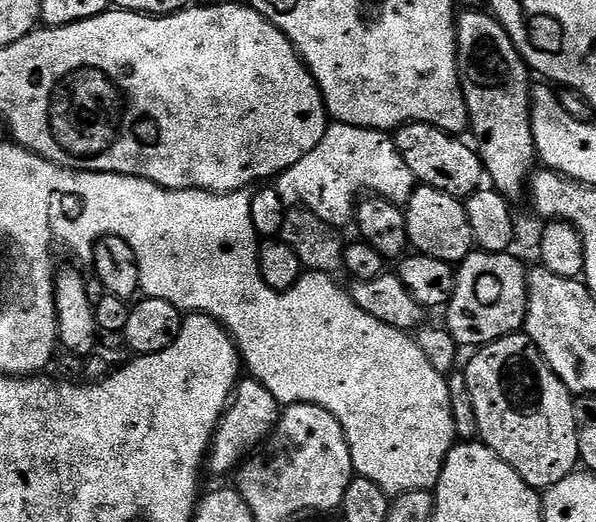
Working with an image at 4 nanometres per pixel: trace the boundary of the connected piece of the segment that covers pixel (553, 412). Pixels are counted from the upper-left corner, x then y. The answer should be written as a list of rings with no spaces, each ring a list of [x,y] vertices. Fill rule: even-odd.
[[[519,332],[506,335],[504,338],[496,339],[488,345],[479,347],[473,354],[476,355],[469,360],[468,367],[463,367],[462,373],[468,385],[470,400],[474,404],[479,441],[491,448],[499,458],[506,460],[506,464],[510,464],[510,468],[514,468],[514,472],[518,472],[518,476],[522,476],[522,480],[526,480],[526,484],[530,484],[532,489],[537,492],[544,492],[548,487],[558,484],[560,480],[565,480],[566,477],[573,474],[580,462],[578,432],[576,431],[576,417],[574,416],[574,395],[571,390],[566,388],[566,384],[562,384],[562,380],[550,368],[550,364],[542,356],[540,349],[532,343],[527,333]]]

